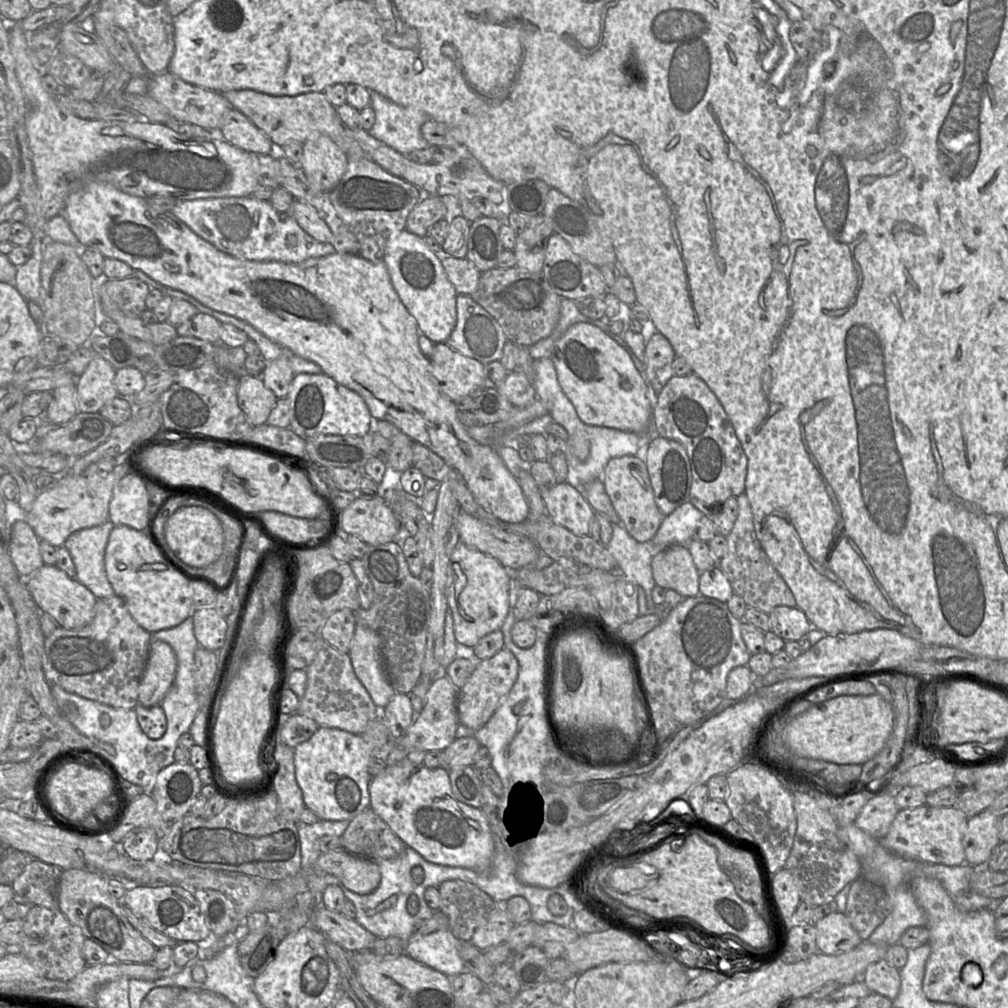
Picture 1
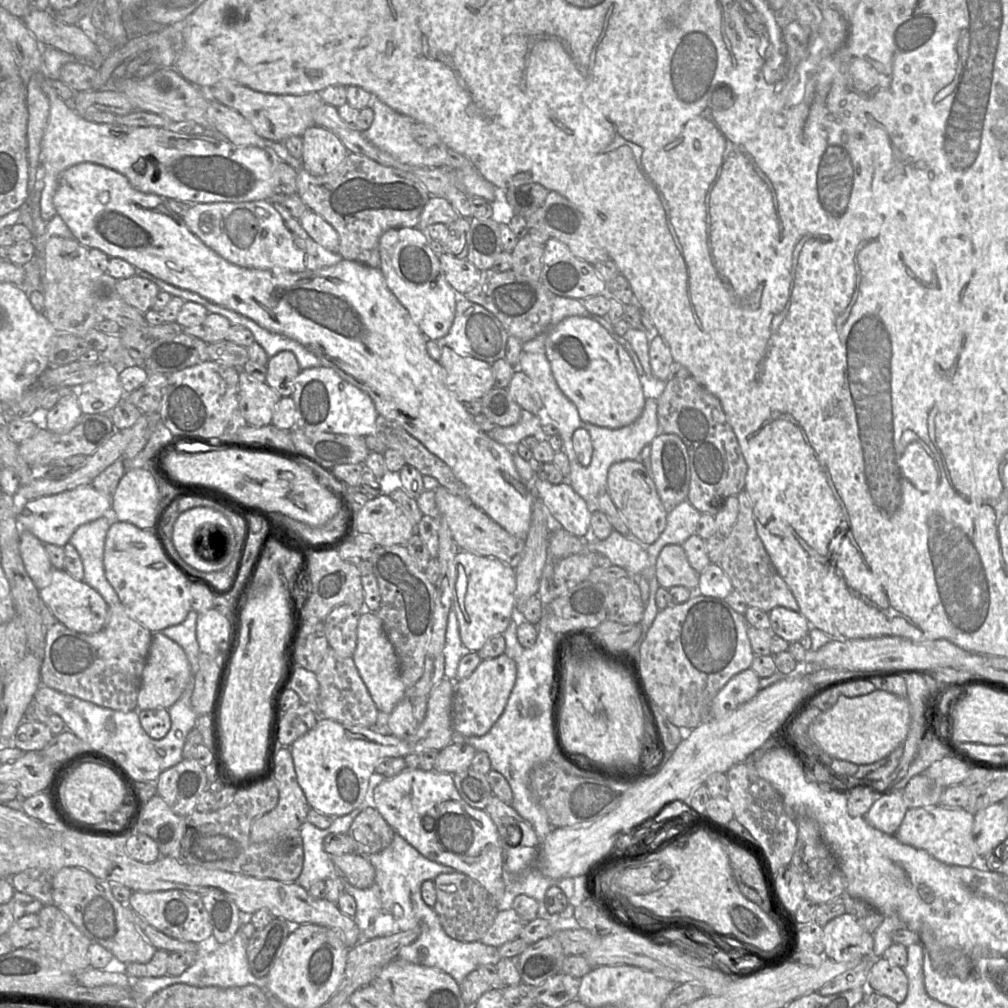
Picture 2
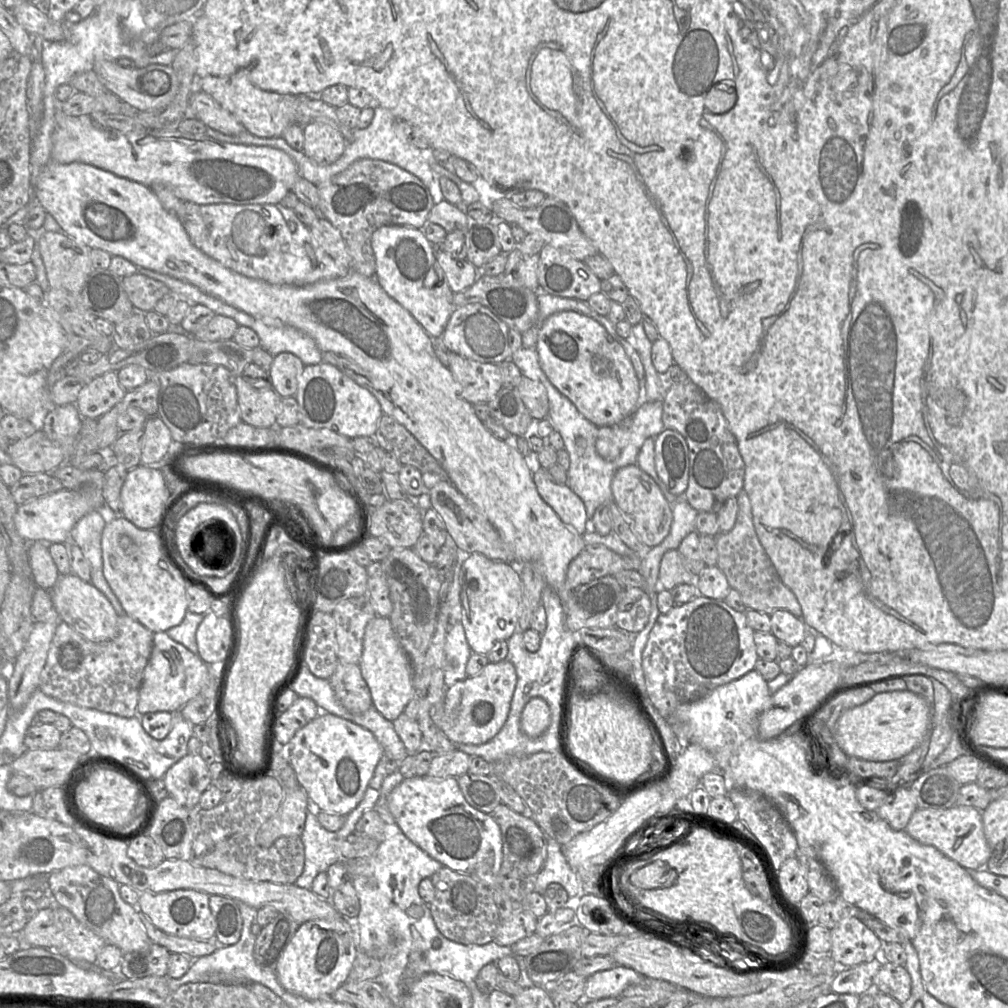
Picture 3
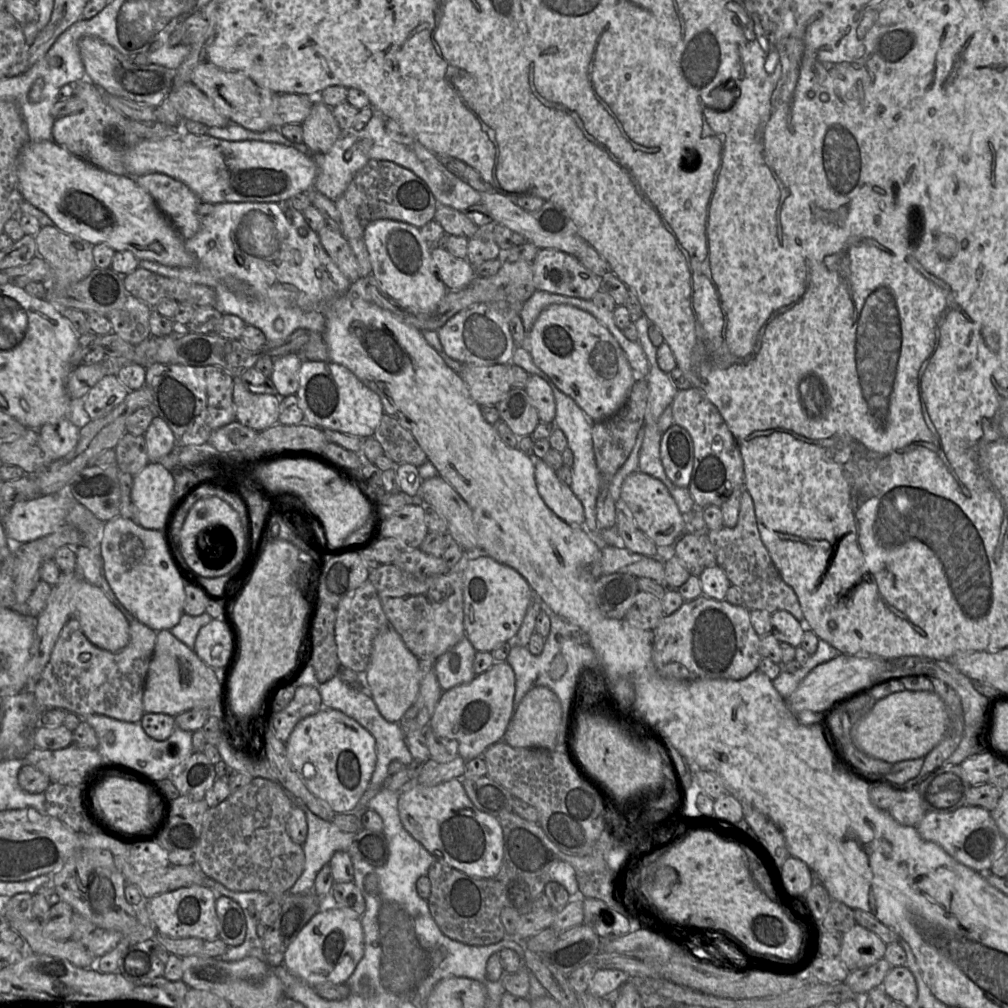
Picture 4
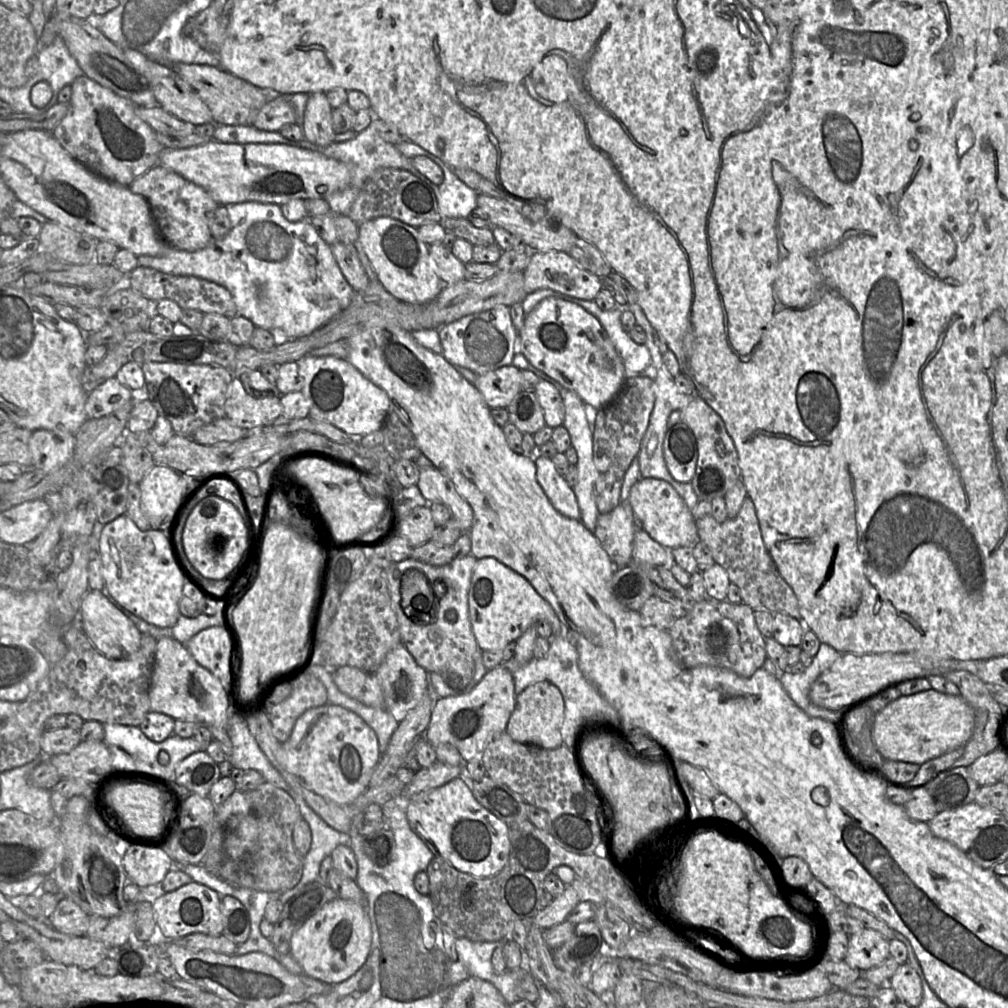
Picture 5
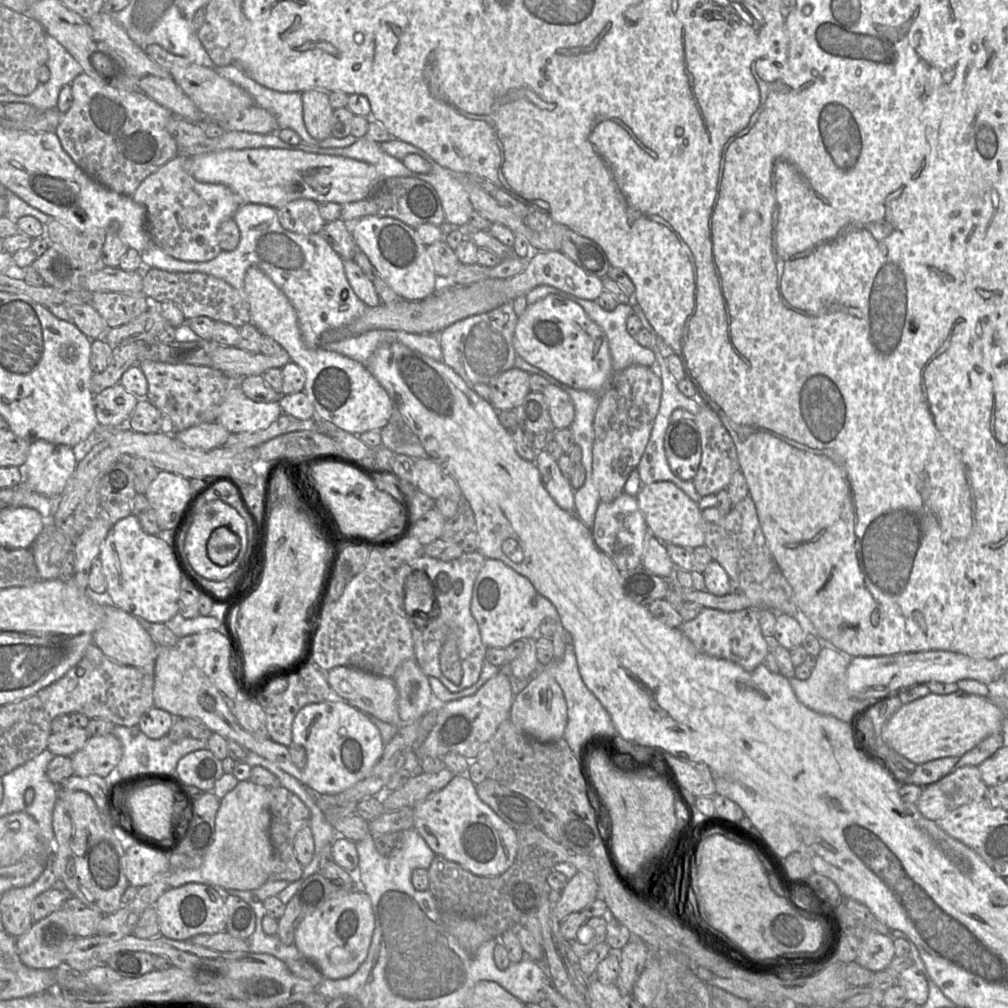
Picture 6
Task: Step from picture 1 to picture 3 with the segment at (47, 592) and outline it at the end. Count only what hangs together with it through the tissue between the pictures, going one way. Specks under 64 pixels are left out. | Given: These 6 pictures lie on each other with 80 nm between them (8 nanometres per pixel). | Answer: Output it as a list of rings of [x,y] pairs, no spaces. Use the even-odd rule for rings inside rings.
[[[73,573],[61,575],[50,594],[60,622],[68,624],[87,640],[101,643],[117,634],[118,614],[106,596],[90,582]]]

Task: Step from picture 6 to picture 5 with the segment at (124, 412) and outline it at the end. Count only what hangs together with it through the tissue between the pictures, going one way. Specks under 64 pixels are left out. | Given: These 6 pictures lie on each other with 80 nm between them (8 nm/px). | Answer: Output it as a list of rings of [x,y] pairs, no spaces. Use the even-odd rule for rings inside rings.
[[[116,376],[106,380],[88,394],[85,410],[88,419],[110,415],[135,399],[137,393],[120,384]]]

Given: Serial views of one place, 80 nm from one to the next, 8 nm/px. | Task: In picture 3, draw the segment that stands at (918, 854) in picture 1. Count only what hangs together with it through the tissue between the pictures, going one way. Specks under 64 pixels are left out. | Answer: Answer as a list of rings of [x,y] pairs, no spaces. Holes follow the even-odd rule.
[[[955,805],[948,809],[917,809],[903,831],[917,842],[936,848],[966,870],[985,866],[992,854],[983,830],[982,811],[973,807]]]

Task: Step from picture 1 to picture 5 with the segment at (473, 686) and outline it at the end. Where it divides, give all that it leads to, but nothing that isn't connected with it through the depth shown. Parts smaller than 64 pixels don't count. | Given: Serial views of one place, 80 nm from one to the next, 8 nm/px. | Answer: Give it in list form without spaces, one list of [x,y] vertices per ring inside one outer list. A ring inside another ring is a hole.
[[[501,665],[489,669],[481,681],[467,694],[439,697],[432,708],[425,738],[432,746],[449,743],[455,746],[464,761],[483,754],[485,747],[506,731],[516,705],[515,684],[511,672]]]

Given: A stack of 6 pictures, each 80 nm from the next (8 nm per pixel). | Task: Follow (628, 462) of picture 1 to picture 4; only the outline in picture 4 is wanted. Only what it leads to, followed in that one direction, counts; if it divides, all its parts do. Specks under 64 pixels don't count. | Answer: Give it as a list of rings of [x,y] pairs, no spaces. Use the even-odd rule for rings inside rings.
[[[635,471],[628,475],[621,487],[620,502],[629,511],[636,526],[650,538],[657,547],[668,547],[686,533],[684,515],[665,484],[657,478]]]

